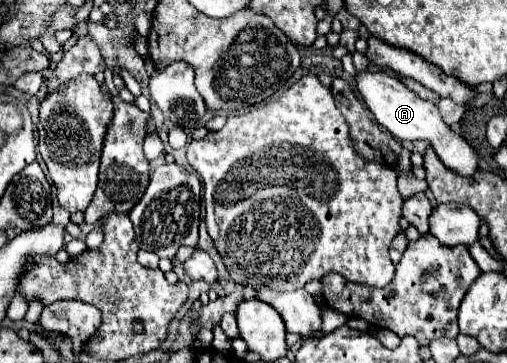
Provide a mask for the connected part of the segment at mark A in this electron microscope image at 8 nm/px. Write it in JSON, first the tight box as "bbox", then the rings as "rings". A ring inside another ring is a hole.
{"bbox":[357,73,479,177],"rings":[[[357,73],[357,89],[361,97],[365,99],[367,107],[375,115],[377,123],[383,125],[391,135],[395,135],[399,141],[415,141],[425,139],[435,149],[437,157],[443,161],[445,167],[449,167],[455,173],[461,173],[461,177],[471,177],[477,171],[479,155],[471,149],[471,145],[457,135],[439,115],[437,105],[431,101],[419,99],[411,89],[407,89],[397,77],[387,73]]]}

